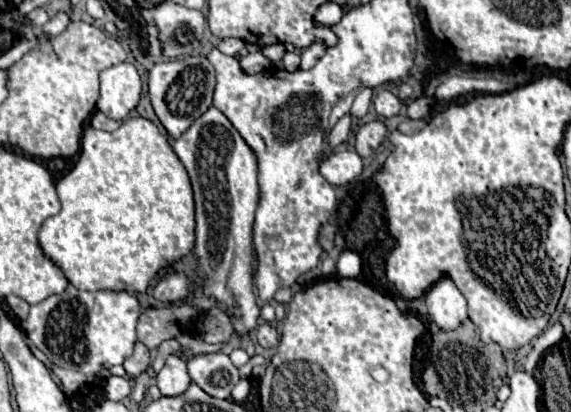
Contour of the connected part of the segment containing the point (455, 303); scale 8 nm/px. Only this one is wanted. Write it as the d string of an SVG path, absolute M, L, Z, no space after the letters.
M444 277L432 285L426 293L426 307L428 315L444 331L456 329L468 317L468 303L450 277Z

